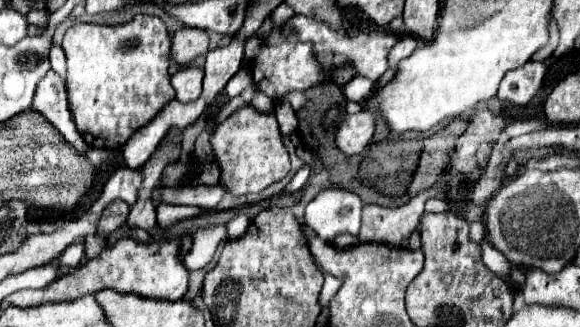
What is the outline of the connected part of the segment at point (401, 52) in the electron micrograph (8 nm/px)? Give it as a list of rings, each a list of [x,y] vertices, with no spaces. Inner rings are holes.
[[[404,36],[396,46],[394,46],[394,50],[390,50],[390,66],[392,68],[398,68],[398,62],[400,60],[404,60],[404,58],[408,58],[414,50],[416,50],[416,46],[418,46],[418,40],[414,38],[414,36]]]

